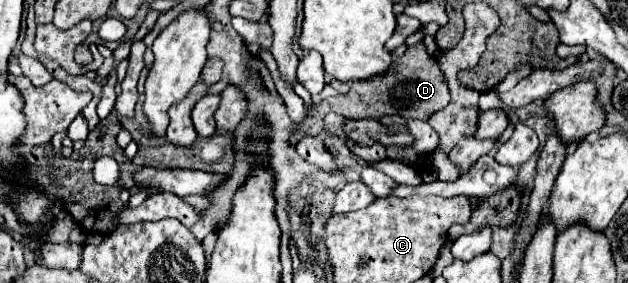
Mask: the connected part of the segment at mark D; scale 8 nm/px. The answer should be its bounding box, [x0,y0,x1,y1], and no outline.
[288,43,450,145]

